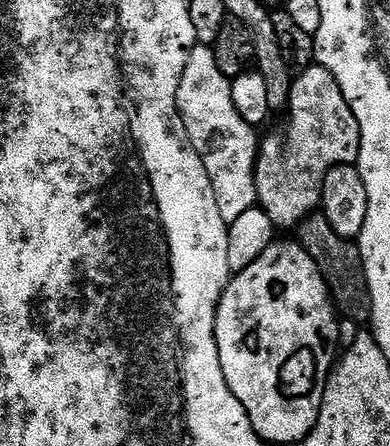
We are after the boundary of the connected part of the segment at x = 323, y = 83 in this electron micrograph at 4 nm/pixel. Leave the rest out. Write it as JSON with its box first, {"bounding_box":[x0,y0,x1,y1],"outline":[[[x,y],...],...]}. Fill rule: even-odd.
{"bounding_box":[256,65,360,228],"outline":[[[313,65],[293,78],[292,92],[288,95],[286,116],[288,132],[284,136],[272,135],[261,142],[256,157],[256,202],[270,217],[273,228],[299,228],[304,220],[317,214],[324,198],[324,182],[335,167],[353,166],[360,152],[358,121],[338,89],[338,81],[324,67]]]}

